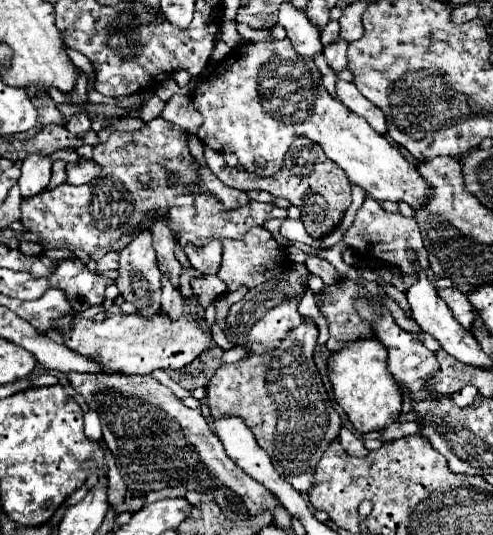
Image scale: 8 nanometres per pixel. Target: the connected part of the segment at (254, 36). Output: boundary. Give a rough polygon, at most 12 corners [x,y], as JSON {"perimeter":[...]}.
{"perimeter":[[238,23],[237,31],[246,42],[275,41],[267,29],[251,29]]}

